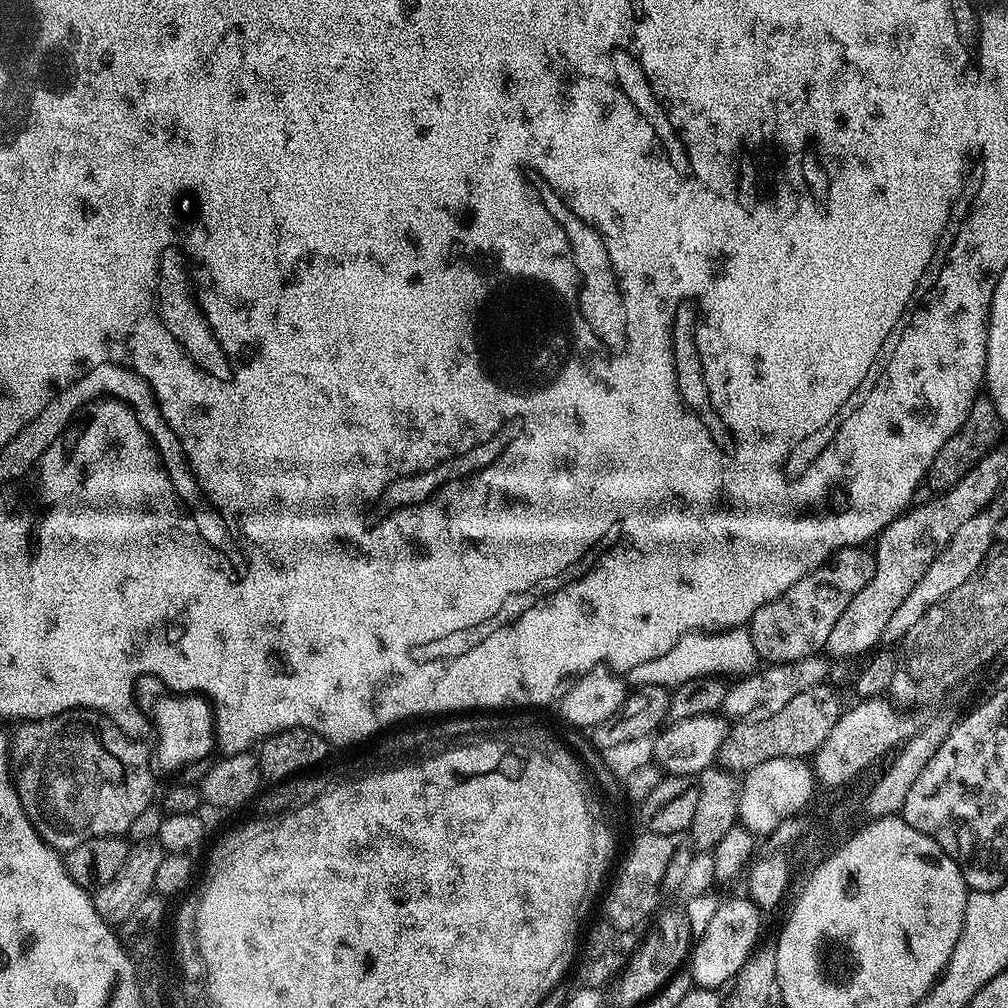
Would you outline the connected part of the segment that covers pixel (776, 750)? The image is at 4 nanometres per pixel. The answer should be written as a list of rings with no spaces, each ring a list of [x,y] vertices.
[[[823,683],[802,690],[787,706],[782,706],[778,714],[762,718],[762,722],[746,720],[733,723],[720,746],[719,767],[725,772],[743,774],[754,766],[762,766],[762,762],[770,762],[770,758],[799,760],[811,757],[822,742],[826,742],[826,734],[834,730],[834,722],[838,722],[842,711],[842,703],[835,690],[828,687],[827,683]]]

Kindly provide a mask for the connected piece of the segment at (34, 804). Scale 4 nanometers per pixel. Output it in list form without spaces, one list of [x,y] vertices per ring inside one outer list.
[[[76,708],[45,720],[21,723],[17,728],[20,729],[10,736],[12,785],[16,787],[22,810],[26,810],[26,818],[30,818],[34,830],[49,848],[67,854],[90,838],[124,836],[130,830],[130,822],[134,822],[142,810],[153,807],[157,795],[156,776],[152,773],[147,743],[122,734],[107,716],[91,708]]]

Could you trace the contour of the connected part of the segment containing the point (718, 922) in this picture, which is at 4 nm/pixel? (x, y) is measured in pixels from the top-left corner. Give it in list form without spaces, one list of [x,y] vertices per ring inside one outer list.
[[[743,895],[733,900],[717,903],[713,917],[704,932],[699,933],[690,952],[690,971],[693,985],[697,988],[723,989],[723,984],[735,981],[736,975],[747,962],[752,949],[761,941],[760,916],[762,909]]]

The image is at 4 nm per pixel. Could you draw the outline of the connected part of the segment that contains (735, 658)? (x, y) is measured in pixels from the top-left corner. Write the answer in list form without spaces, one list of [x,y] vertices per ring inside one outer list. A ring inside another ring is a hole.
[[[741,626],[722,632],[688,632],[674,646],[670,646],[670,650],[662,654],[662,658],[650,658],[650,662],[634,666],[634,670],[627,672],[626,680],[632,686],[645,684],[673,690],[692,679],[751,676],[757,668],[758,657],[752,636],[748,633],[747,627]]]

